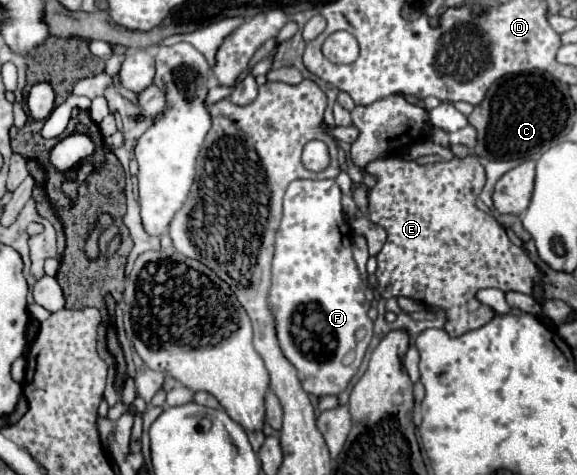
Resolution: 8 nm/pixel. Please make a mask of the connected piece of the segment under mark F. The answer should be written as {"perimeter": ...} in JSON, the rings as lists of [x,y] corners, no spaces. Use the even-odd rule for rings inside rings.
{"perimeter":[[[297,179],[289,183],[283,197],[283,219],[275,237],[271,273],[269,309],[275,315],[275,331],[283,355],[297,369],[299,381],[307,393],[317,397],[339,395],[359,371],[373,337],[373,323],[367,317],[369,301],[365,299],[365,281],[361,279],[351,253],[351,227],[341,209],[341,189],[333,179]],[[359,329],[367,331],[363,339],[357,339]]]}

